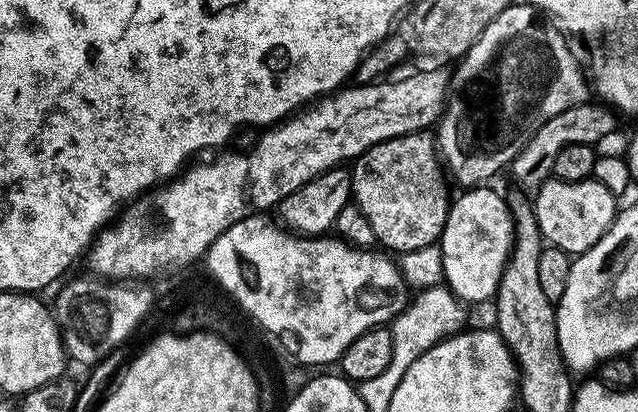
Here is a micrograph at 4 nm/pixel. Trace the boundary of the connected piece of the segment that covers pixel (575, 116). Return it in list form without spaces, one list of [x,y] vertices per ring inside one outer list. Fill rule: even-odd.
[[[586,100],[578,106],[567,108],[567,112],[559,112],[559,116],[547,120],[547,124],[540,126],[529,137],[525,147],[520,150],[511,163],[513,176],[522,186],[518,187],[525,192],[536,191],[538,186],[544,184],[551,177],[555,158],[559,156],[559,152],[563,152],[563,148],[567,148],[567,144],[587,144],[588,146],[598,144],[597,142],[603,141],[616,128],[616,117],[618,118],[618,115],[600,101]]]

